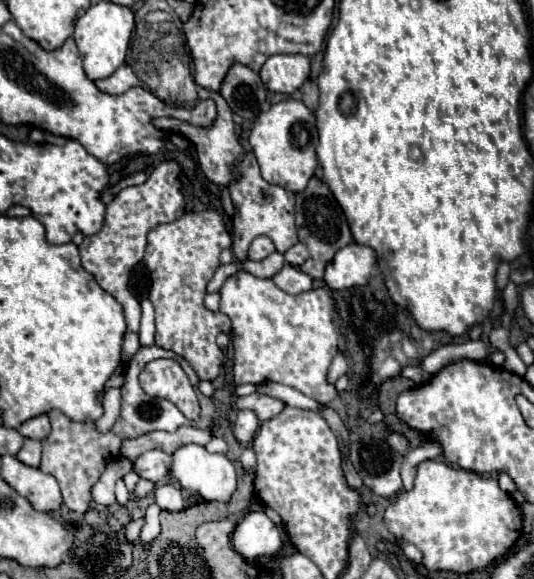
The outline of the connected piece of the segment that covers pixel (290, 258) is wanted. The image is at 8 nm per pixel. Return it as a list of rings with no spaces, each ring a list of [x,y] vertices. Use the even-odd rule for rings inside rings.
[[[298,242],[298,244],[294,244],[294,246],[284,254],[286,262],[288,262],[288,264],[292,264],[292,266],[296,266],[296,268],[298,268],[298,266],[302,266],[302,264],[306,262],[306,258],[308,258],[308,256],[310,256],[310,254],[308,254],[308,248],[306,248],[304,244],[300,244],[300,242]]]

